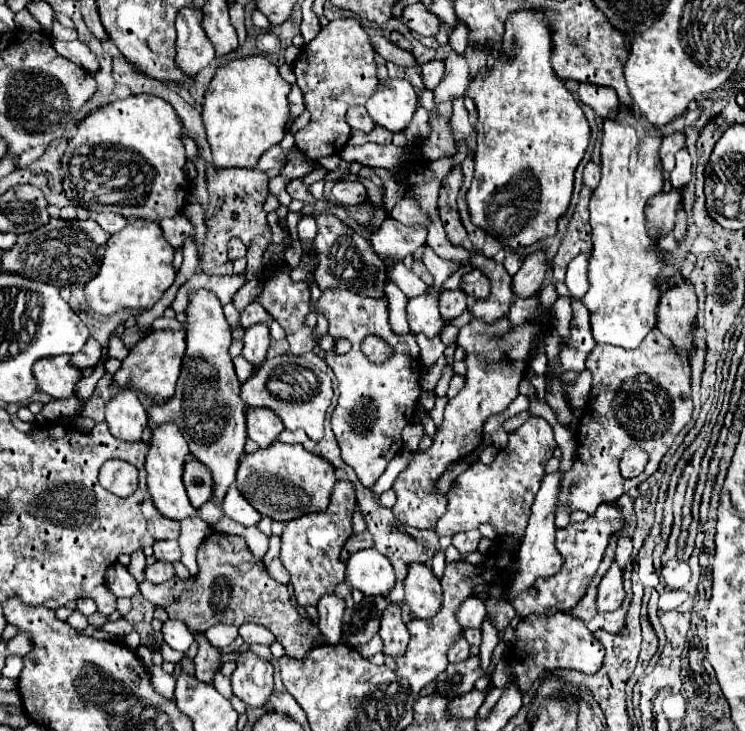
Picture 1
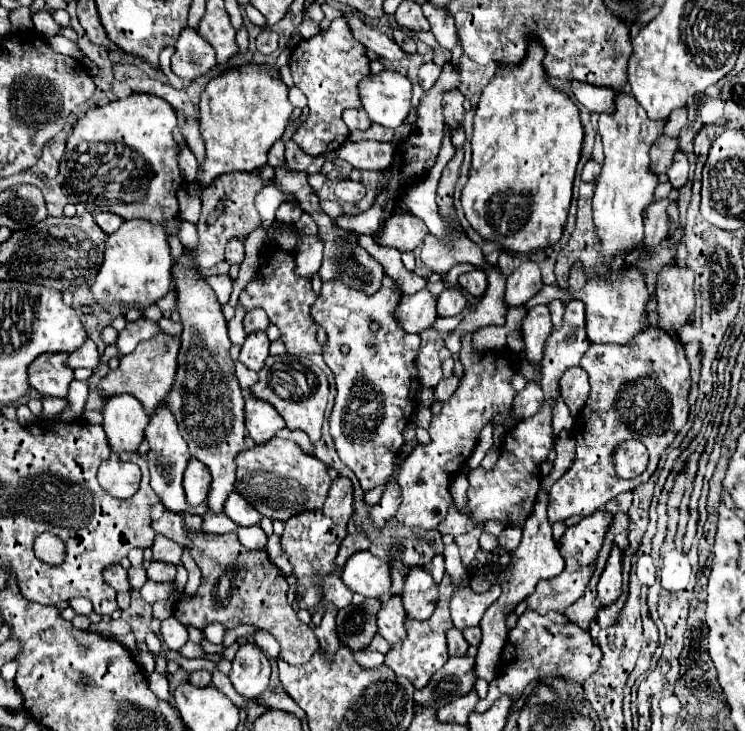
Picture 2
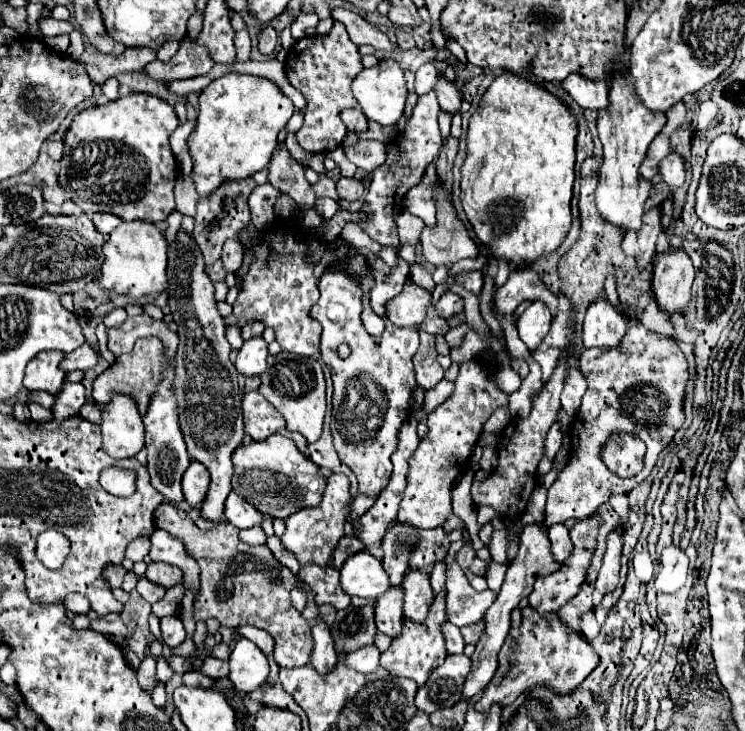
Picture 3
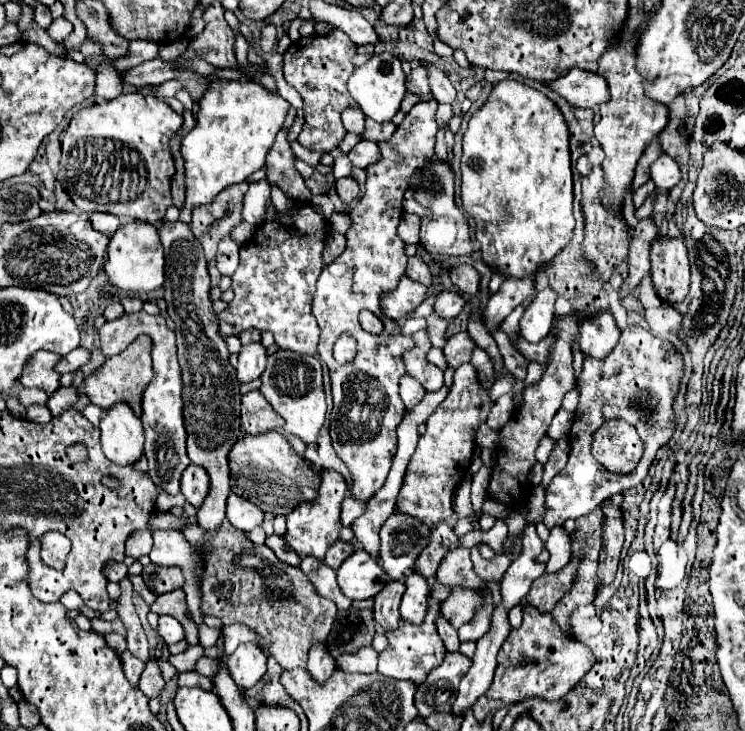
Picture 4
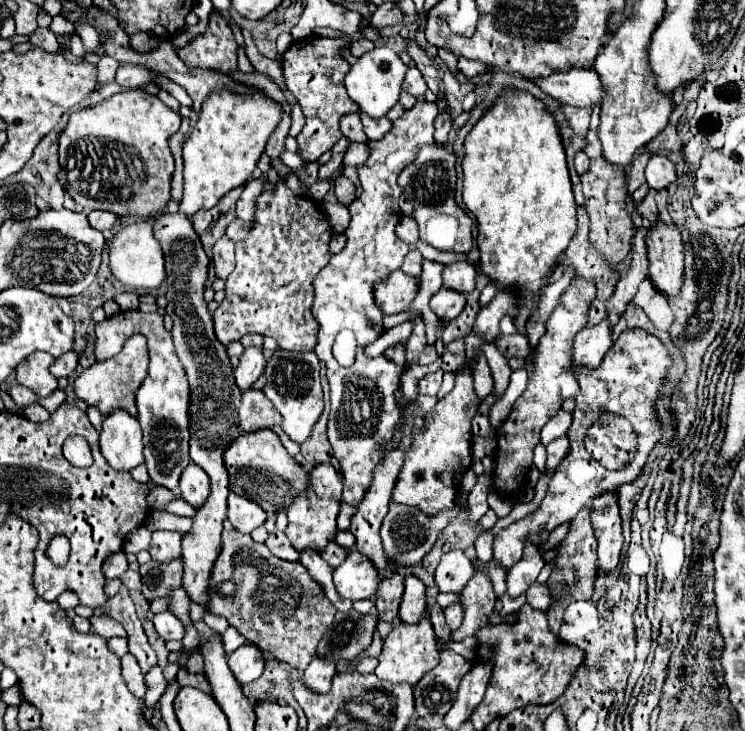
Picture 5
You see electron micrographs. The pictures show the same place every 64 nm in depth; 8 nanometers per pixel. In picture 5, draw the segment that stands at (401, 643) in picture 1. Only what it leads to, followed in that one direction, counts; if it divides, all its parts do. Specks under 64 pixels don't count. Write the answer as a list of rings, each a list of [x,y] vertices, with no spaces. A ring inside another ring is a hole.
[[[394,572],[382,578],[376,592],[376,610],[380,620],[392,622],[398,616],[402,592],[404,592],[404,576],[400,572]]]

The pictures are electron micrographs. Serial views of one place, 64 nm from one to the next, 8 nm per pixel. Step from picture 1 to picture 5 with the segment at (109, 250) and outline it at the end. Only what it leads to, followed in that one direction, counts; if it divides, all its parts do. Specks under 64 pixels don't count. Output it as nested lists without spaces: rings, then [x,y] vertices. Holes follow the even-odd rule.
[[[136,222],[116,234],[110,246],[110,268],[112,274],[128,288],[152,290],[166,280],[164,254],[160,252],[160,244],[152,234],[152,222]]]

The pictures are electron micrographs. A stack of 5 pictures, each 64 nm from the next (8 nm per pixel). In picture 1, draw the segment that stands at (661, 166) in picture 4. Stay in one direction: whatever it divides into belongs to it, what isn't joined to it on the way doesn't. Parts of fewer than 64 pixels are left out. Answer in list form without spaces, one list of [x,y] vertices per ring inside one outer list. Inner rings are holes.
[[[682,148],[678,154],[676,154],[676,166],[674,170],[670,172],[670,182],[674,188],[682,188],[688,184],[688,180],[692,178],[692,160],[690,160],[690,154],[686,148]]]

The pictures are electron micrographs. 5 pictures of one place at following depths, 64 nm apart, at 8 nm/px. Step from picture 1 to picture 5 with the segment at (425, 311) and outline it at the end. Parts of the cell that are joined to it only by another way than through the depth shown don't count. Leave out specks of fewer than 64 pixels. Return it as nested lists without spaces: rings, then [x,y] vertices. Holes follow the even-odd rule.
[[[402,270],[392,272],[388,278],[374,284],[374,298],[376,306],[384,314],[400,314],[408,310],[416,296],[418,282],[414,276],[404,274]]]

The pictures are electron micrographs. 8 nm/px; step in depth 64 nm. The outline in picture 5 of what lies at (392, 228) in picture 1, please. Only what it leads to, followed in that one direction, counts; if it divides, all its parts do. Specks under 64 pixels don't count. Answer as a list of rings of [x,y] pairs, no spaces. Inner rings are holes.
[[[402,216],[400,222],[398,222],[398,226],[396,226],[396,234],[398,234],[408,246],[414,246],[416,240],[418,240],[418,228],[416,228],[414,218]]]

